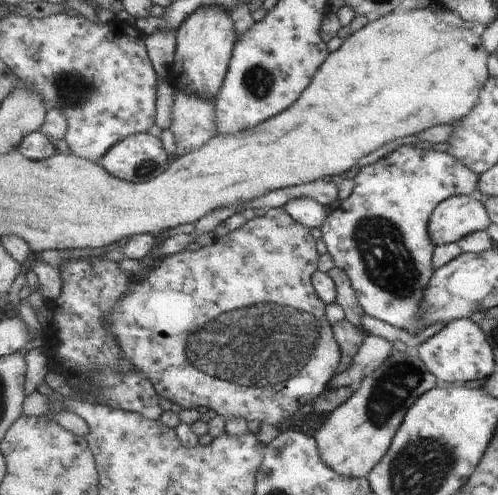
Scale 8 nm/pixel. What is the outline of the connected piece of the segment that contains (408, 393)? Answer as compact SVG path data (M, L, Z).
M409 347L405 353L395 352L378 368L375 369L359 385L357 392L339 408L336 408L325 422L314 432L315 440L320 448L320 457L325 464L346 477L363 478L385 458L392 447L397 431L404 423L408 410L427 391L437 388L441 381L429 372L425 361L420 357L418 347Z

